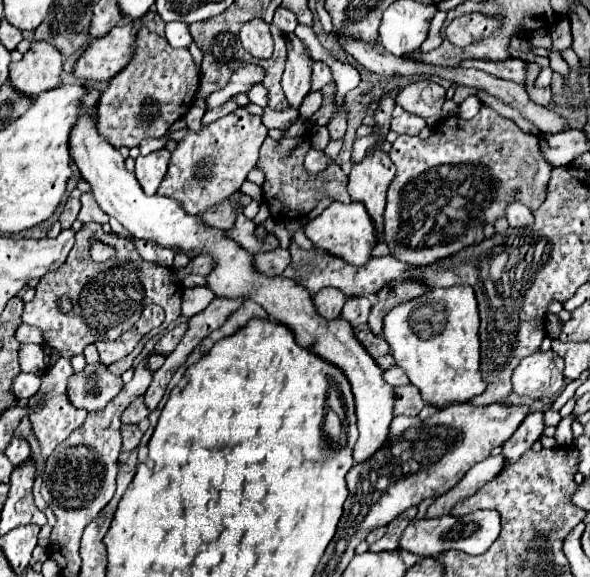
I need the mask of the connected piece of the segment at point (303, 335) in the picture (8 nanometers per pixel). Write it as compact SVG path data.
M92 90L86 100L82 100L84 108L88 110L80 124L74 126L74 132L70 136L70 148L72 148L72 160L78 164L82 178L92 184L92 194L98 202L98 206L114 216L130 234L136 238L150 240L162 248L170 248L182 254L194 254L194 256L210 256L212 258L212 272L206 276L208 288L220 296L220 298L244 298L258 302L272 320L286 324L294 334L298 344L312 346L318 356L328 360L330 364L342 368L346 372L346 378L352 384L354 400L356 400L356 416L358 416L358 430L360 438L354 446L354 462L366 462L372 458L390 438L390 424L394 420L394 404L398 400L394 386L390 386L384 380L384 370L378 368L374 358L368 354L366 348L362 348L360 340L356 338L356 332L352 324L344 318L322 318L312 302L312 294L302 288L298 282L284 278L284 276L268 276L260 270L256 270L254 254L236 244L224 230L208 226L198 214L188 214L184 206L174 198L164 196L146 196L140 182L134 178L134 172L128 172L124 166L122 154L110 146L106 140L102 140L96 132L96 118L90 116L90 108L100 98L98 90Z

